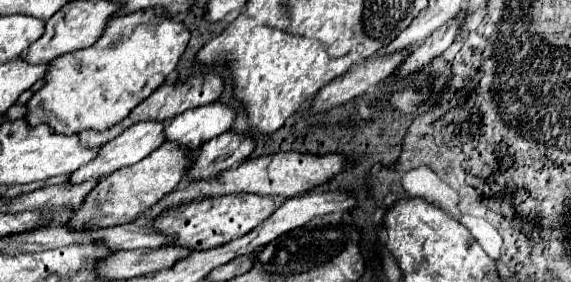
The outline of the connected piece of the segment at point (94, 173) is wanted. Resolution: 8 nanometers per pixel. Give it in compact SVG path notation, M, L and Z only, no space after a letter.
M141 121L125 129L117 139L101 147L97 157L71 175L71 183L101 179L113 171L145 159L151 151L165 143L165 125L157 121Z

